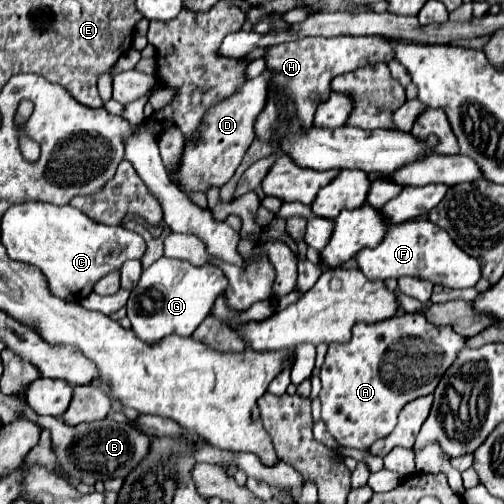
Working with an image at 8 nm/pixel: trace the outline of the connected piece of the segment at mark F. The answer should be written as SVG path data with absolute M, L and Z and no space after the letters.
M425 218L409 220L405 224L391 226L383 240L375 248L361 250L357 256L357 268L369 276L369 280L387 280L401 276L415 276L439 284L443 288L471 288L481 280L481 266L477 260L461 252L449 234Z

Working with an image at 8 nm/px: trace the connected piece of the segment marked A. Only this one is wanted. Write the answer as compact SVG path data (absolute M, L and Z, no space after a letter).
M397 314L393 320L383 320L379 324L359 322L353 326L353 338L347 344L329 344L329 352L321 366L321 420L327 424L327 430L335 442L343 448L367 450L375 440L385 438L393 432L397 424L399 410L419 398L433 394L445 370L453 364L457 352L465 348L463 336L451 328L437 328L425 320L423 314Z

